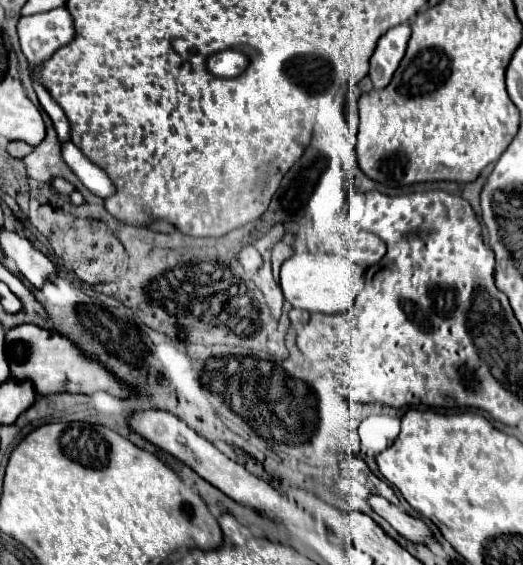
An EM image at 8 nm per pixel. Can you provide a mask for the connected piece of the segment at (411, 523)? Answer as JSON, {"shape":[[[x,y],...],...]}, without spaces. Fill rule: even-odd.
{"shape":[[[370,496],[368,504],[372,506],[372,510],[382,516],[398,534],[402,534],[404,538],[408,538],[414,544],[424,544],[428,546],[428,542],[434,542],[434,534],[432,530],[416,516],[410,516],[406,512],[402,512],[398,506],[390,504],[388,500],[380,498],[380,496]]]}

